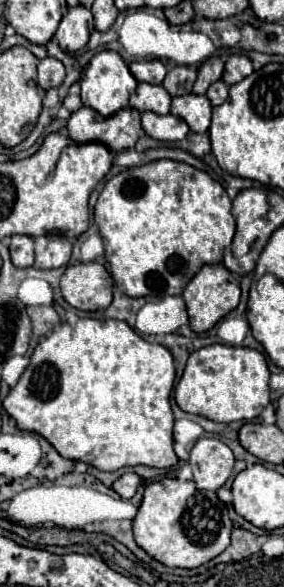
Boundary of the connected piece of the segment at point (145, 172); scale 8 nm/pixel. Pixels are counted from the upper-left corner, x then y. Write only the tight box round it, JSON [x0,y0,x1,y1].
[93,160,235,298]

